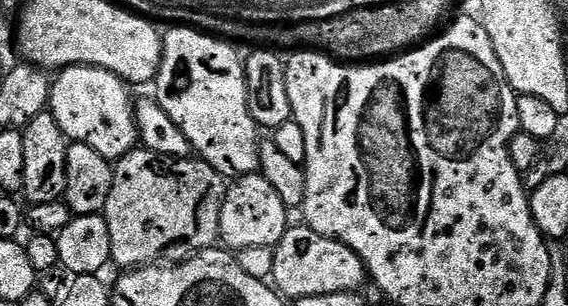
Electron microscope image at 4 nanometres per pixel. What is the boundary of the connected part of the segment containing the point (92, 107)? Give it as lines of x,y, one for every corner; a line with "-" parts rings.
71,65
54,78
49,111
57,119
57,127
61,127
68,142
85,143
85,147
93,147
97,155
114,163
140,144
139,128
135,122
136,98
131,97
131,93
133,93
132,86
117,75
113,75
113,71
92,65

